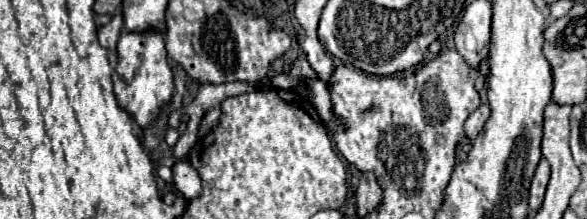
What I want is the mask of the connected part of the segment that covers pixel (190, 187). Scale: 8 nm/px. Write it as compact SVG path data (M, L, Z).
M179 163L173 167L173 177L177 183L177 189L185 195L185 199L195 199L201 195L201 179L195 173L189 163Z

